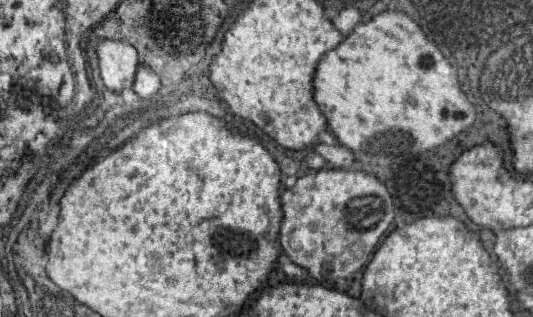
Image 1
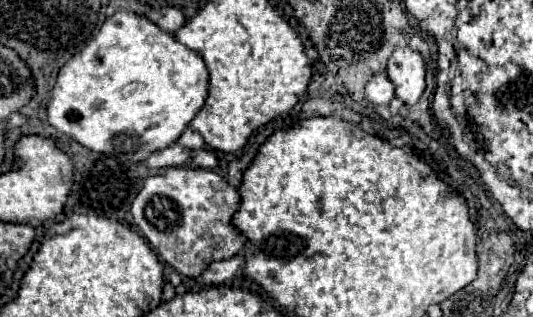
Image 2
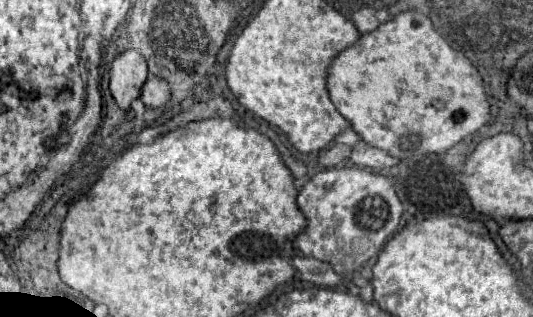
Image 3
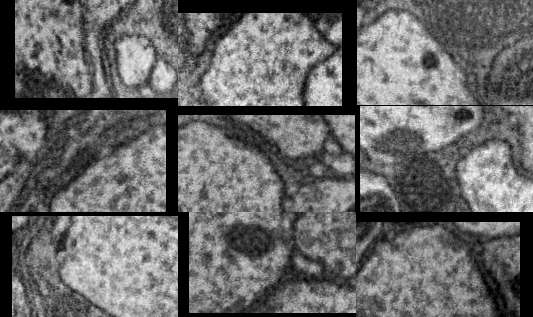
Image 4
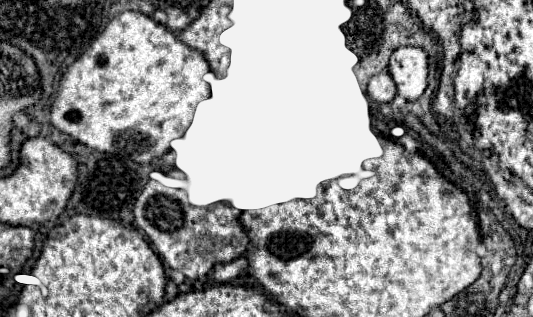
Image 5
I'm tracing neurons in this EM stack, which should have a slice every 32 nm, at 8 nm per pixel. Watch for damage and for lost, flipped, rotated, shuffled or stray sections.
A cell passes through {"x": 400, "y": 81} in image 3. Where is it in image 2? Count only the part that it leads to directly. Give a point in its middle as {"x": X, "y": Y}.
{"x": 133, "y": 89}

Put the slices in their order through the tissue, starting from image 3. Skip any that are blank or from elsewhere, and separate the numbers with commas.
3, 2, 5, 4, 1

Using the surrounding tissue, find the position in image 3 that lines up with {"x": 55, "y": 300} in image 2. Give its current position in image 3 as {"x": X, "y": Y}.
{"x": 477, "y": 300}

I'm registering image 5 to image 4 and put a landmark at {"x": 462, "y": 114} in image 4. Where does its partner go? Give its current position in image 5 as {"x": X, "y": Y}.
{"x": 74, "y": 114}

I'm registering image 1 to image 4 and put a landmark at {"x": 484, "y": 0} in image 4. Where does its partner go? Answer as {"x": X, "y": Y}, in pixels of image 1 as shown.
{"x": 482, "y": 0}

